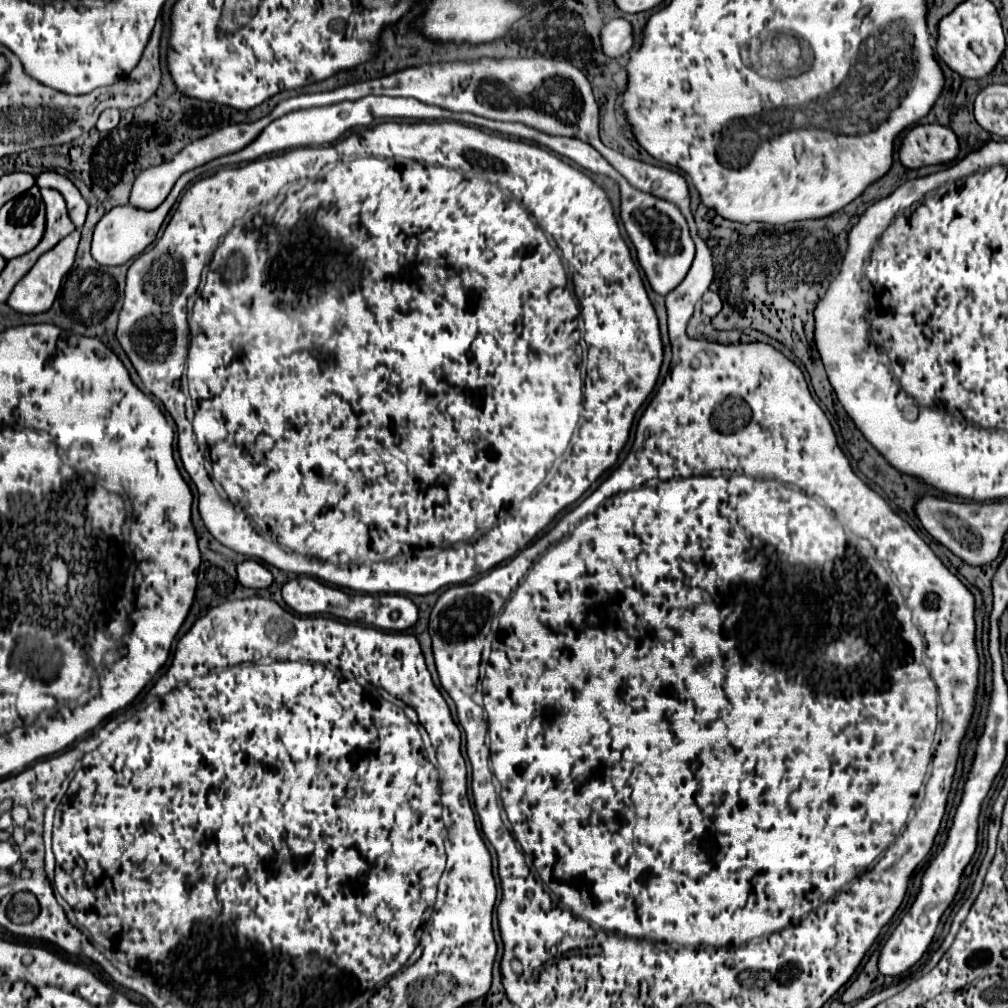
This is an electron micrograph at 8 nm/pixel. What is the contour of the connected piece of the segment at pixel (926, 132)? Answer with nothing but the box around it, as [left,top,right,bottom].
[898,124,958,168]

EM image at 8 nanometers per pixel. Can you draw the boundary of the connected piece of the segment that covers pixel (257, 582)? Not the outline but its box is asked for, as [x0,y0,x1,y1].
[236,560,272,588]

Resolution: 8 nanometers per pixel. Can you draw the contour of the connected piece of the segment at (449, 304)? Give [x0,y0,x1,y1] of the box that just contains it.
[116,120,662,594]

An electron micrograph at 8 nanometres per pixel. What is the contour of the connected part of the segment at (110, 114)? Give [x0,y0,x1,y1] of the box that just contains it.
[96,108,120,132]

